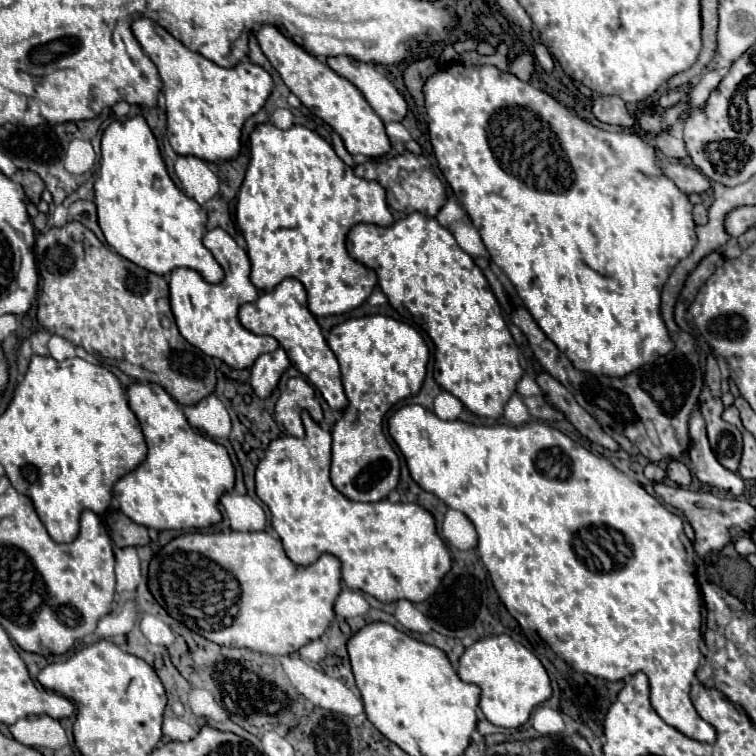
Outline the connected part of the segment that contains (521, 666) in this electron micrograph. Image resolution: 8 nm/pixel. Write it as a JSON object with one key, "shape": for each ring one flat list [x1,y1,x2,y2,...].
{"shape":[[502,634,502,636,488,636,478,640,476,644,472,644,470,648,466,648,464,656,458,662,458,676,464,682,476,684,482,690,482,700,480,700,480,710,484,712,484,716,500,728,518,728,522,724,528,722,530,712,546,702,552,696,552,686,550,686,550,678,542,666,542,662,528,650,524,648,520,642,514,642,510,636]]}

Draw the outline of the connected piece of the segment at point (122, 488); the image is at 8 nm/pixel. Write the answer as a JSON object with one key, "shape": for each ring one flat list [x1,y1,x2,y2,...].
{"shape":[[132,384,128,388,128,404,134,410,134,414,140,420,142,432,146,436,148,444,148,456,146,460,126,476,122,476,114,484,114,500,118,502,118,508,138,526,154,528,158,532,162,530,198,530,214,526,222,520,222,514,218,510,218,502,222,494,234,490,234,466,228,456,228,450,222,444,212,442,210,438,202,436,196,428,190,428,182,408,178,402,166,394,162,386,152,384]]}

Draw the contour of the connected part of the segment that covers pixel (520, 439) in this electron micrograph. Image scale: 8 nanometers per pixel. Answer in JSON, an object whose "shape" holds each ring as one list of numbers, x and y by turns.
{"shape":[[410,404,400,410,396,410,388,420,388,430,394,442,398,444,400,452,406,458,408,470,414,478,414,482,424,488,426,492,438,496,446,502,448,508,464,512,470,522,476,526,478,532,478,552,480,560,488,568,490,580,508,608,508,612,518,620,522,630,538,632,538,636,560,656,568,666,572,666,576,672,586,672,610,682,624,680,624,676,630,676,634,672,644,672,650,678,650,698,652,706,658,712,658,716,686,734,692,740,714,744,716,730,712,724,704,722,698,712,694,710,690,702,690,682,694,678,694,672,700,664,700,588,696,582,696,564,694,564,694,548,688,536,684,534,682,520,672,514,666,506,662,506,654,496,650,496,640,484,636,484,632,478,628,478,624,472,614,468,610,461,601,454,588,452,586,448,578,446,574,440,570,440,560,430,542,424,542,422,528,422,522,426,508,426,508,424,496,424,496,426,476,426,462,420,440,420,434,412,422,408,420,404]]}

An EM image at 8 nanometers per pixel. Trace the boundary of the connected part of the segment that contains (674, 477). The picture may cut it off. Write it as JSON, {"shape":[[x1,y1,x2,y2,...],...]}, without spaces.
{"shape":[[670,460,670,462,668,462,668,468,666,468,666,474,668,474,668,478,670,478,672,482,676,482,678,486,682,486,682,488,688,488,688,486,690,486,690,480,692,480,690,470,688,470,680,460]]}

